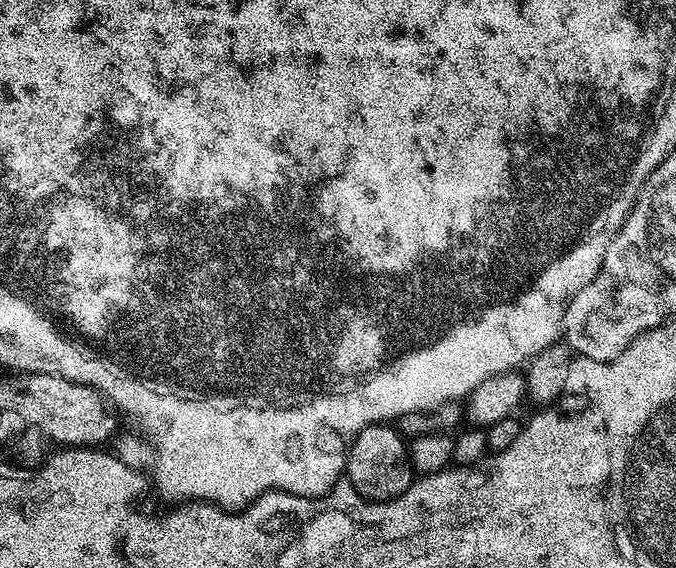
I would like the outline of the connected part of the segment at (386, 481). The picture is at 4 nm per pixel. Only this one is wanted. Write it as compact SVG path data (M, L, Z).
M388 422L371 424L366 430L362 430L348 450L346 479L356 487L356 493L365 500L392 500L401 496L412 485L414 479L405 437Z

